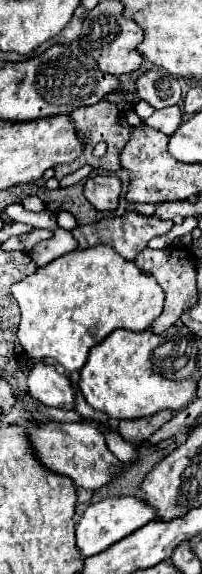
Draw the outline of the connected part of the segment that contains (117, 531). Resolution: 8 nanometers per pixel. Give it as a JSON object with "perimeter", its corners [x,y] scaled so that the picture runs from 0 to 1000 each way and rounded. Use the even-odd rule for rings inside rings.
{"perimeter":[[[574,864],[574,868],[525,868],[505,875],[446,878],[406,899],[406,906],[376,913],[376,951],[406,965],[406,972],[495,965],[505,958],[545,955],[584,941],[624,937],[634,930],[673,927],[713,913],[772,902],[762,885],[743,885],[723,875],[653,868],[653,864]]]}

